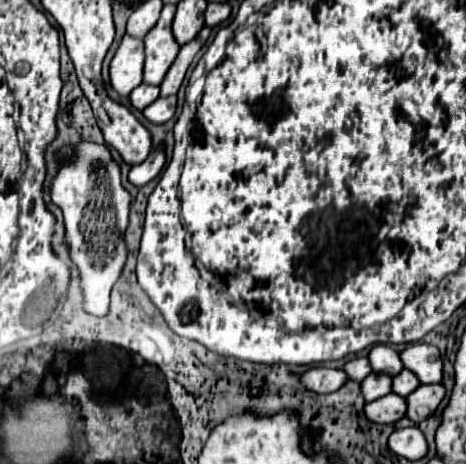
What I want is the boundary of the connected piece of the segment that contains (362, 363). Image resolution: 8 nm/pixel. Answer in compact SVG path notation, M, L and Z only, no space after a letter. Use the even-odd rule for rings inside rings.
M360 357L360 359L352 359L344 365L344 373L348 375L350 381L362 381L368 373L370 373L370 363L366 357Z

